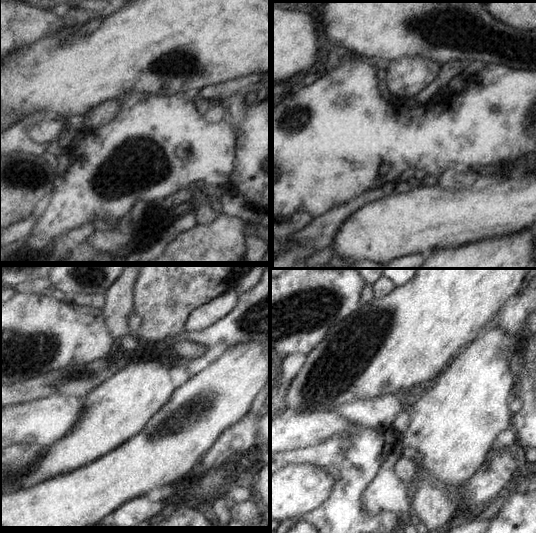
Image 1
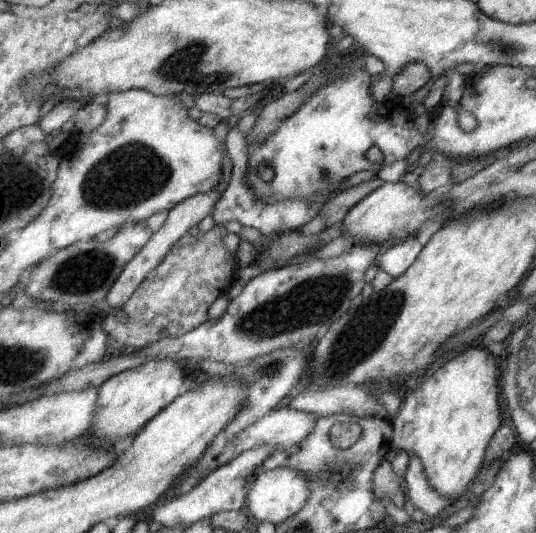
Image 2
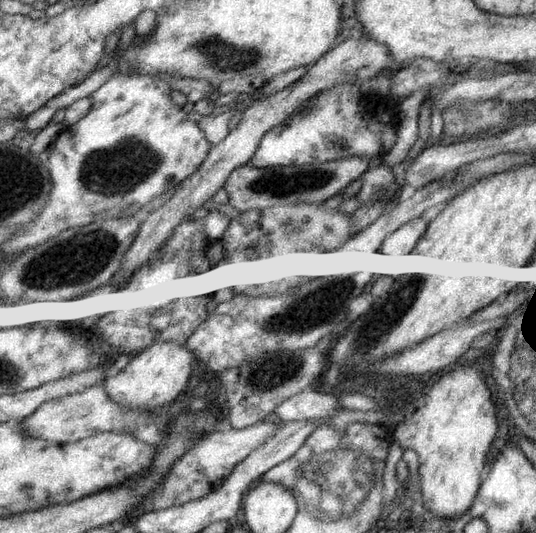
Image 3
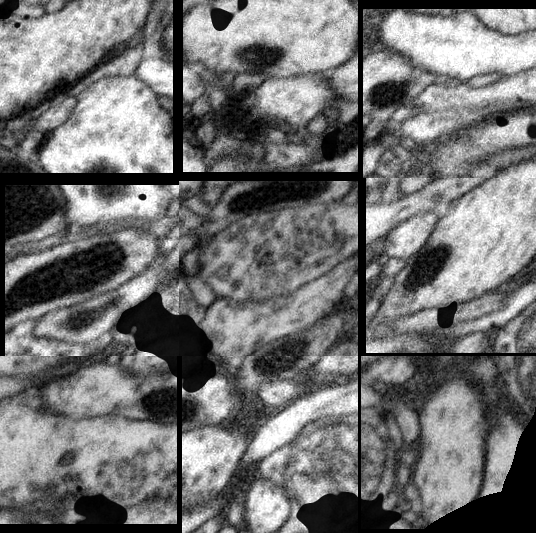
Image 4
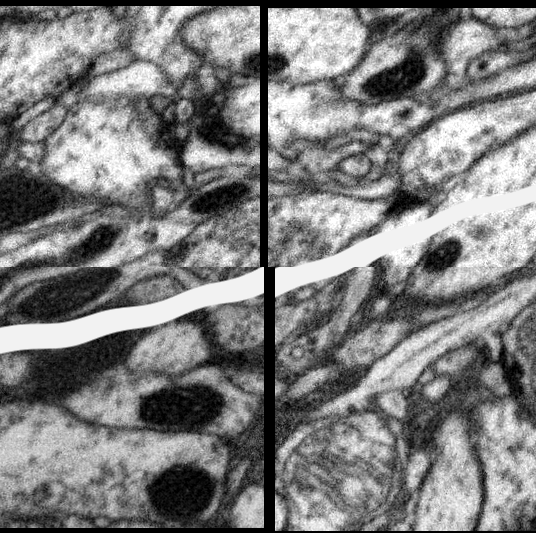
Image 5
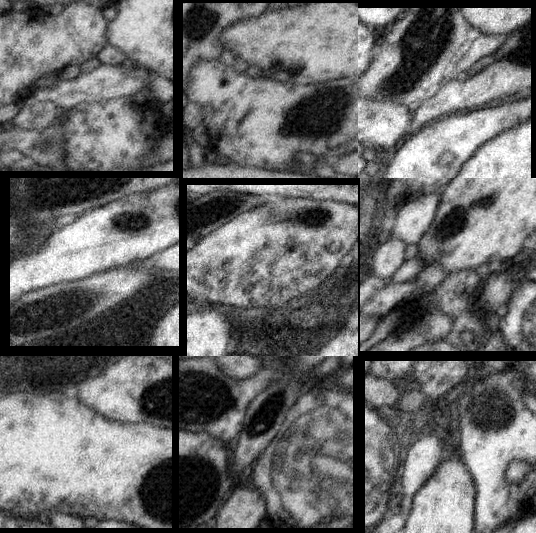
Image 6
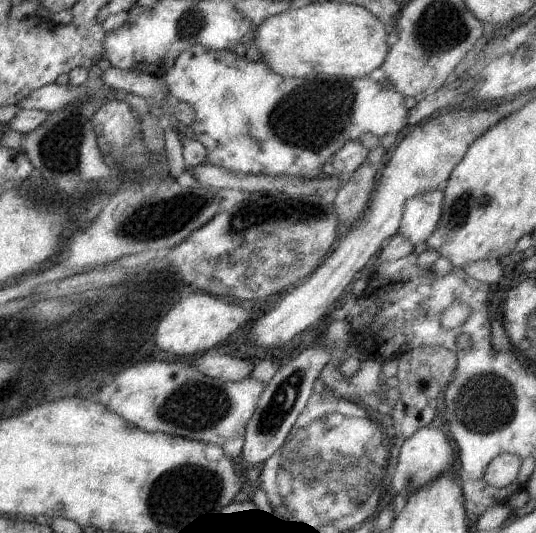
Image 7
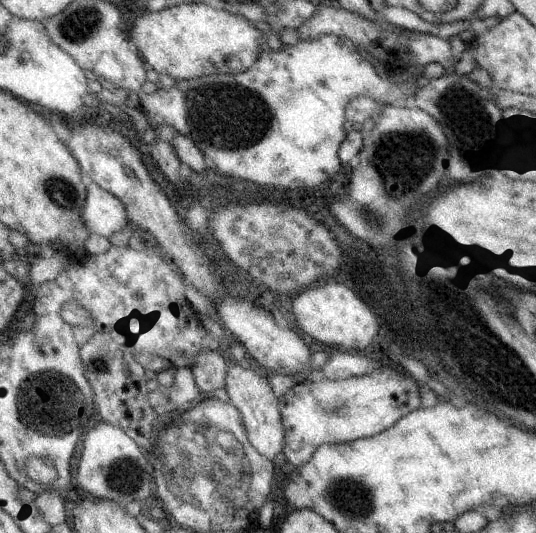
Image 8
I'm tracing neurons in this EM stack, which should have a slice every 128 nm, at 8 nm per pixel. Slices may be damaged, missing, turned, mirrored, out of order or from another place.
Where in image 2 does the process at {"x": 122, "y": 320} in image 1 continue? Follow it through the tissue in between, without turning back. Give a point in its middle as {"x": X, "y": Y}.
{"x": 187, "y": 214}

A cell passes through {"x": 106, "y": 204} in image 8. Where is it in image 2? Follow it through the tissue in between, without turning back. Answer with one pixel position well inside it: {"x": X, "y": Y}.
{"x": 395, "y": 261}

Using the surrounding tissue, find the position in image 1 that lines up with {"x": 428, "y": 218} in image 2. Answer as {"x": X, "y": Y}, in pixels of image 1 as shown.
{"x": 434, "y": 221}

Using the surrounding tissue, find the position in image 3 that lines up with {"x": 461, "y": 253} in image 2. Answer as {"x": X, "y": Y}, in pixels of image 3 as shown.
{"x": 461, "y": 246}

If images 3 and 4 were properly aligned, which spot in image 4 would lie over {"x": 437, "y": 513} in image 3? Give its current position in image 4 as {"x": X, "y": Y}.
{"x": 440, "y": 504}

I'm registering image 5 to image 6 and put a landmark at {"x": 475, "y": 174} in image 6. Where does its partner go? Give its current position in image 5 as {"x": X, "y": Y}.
{"x": 479, "y": 167}

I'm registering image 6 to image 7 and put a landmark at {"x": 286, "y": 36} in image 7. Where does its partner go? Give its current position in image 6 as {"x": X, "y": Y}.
{"x": 290, "y": 38}

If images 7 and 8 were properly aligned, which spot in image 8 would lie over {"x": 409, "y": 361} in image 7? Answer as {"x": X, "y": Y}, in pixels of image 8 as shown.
{"x": 126, "y": 361}

